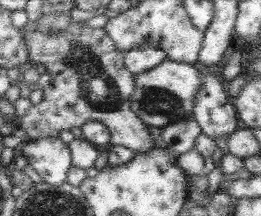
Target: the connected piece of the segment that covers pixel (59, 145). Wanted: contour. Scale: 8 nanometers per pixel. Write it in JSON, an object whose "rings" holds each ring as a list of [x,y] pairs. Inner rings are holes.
{"rings":[[[58,136],[29,140],[23,148],[23,155],[46,183],[61,187],[68,183],[73,163],[70,144]]]}

